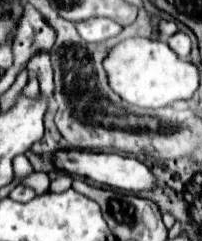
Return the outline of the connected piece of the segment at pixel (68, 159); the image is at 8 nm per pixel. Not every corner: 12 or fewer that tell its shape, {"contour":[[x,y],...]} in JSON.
{"contour":[[57,150],[55,168],[141,192],[155,186],[133,156]]}

